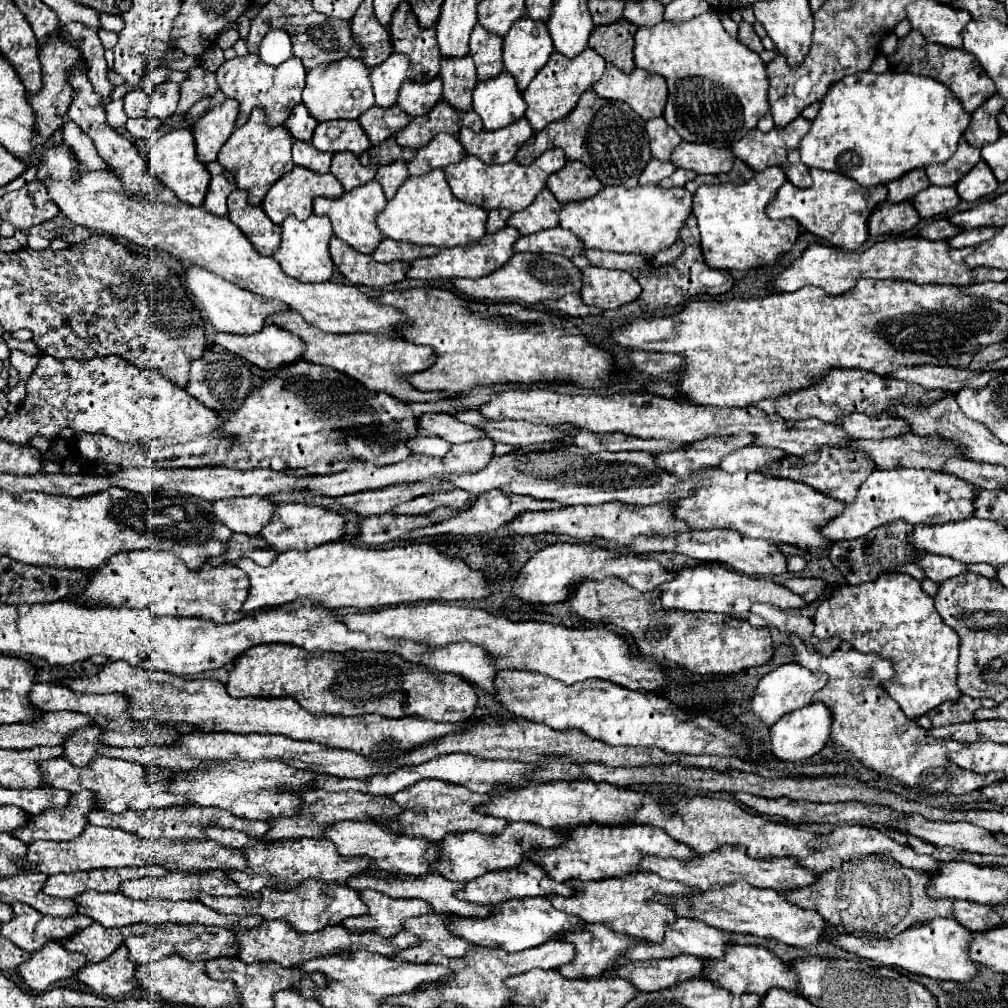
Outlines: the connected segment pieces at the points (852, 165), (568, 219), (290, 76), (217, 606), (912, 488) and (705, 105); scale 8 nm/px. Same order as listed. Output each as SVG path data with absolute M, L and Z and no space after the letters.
M871 71L855 73L837 81L837 85L833 85L821 101L821 111L811 123L811 131L799 143L801 163L809 169L817 167L823 171L847 175L859 185L871 189L875 185L885 185L893 179L899 179L913 169L945 163L955 153L969 121L971 115L963 109L953 91L931 77L893 71L881 75Z
M639 185L635 189L605 187L597 197L589 201L569 203L559 213L561 227L573 231L587 249L615 251L615 253L639 253L653 257L659 251L671 247L679 229L685 225L691 213L693 193L685 187L663 189L659 185Z
M249 53L245 57L225 61L221 69L217 69L217 83L227 97L239 101L239 117L235 121L235 127L245 125L255 107L261 107L265 111L269 127L279 127L291 115L293 107L301 103L301 91L305 87L305 69L301 65L301 59L297 57L291 57L277 67L271 67L265 65L259 55Z
M121 551L109 559L109 563L97 571L91 573L91 581L85 589L85 593L77 599L77 603L85 605L101 605L101 607L129 607L129 609L149 609L155 615L171 615L171 617L207 617L217 623L235 621L243 617L239 611L243 607L243 601L249 593L249 579L247 575L235 567L233 563L223 565L209 565L205 563L199 571L189 569L179 557L165 551Z
M875 469L857 493L857 501L847 505L845 511L835 517L825 529L825 537L857 539L865 537L871 529L891 521L907 521L911 525L941 525L949 521L969 519L975 511L973 501L979 489L949 473L929 473L929 469Z
M707 11L693 21L685 21L681 25L673 25L669 21L661 21L655 27L639 27L635 33L635 65L647 73L657 73L665 77L669 85L669 99L665 107L665 121L673 127L683 141L707 143L713 147L731 147L739 141L747 131L755 129L757 121L769 111L769 77L765 71L765 63L757 53L741 45L733 39L721 25L719 15Z

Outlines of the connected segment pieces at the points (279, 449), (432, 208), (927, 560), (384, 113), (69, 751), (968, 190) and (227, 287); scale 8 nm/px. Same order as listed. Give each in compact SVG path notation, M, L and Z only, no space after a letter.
M307 361L293 363L283 373L267 379L253 395L245 399L241 409L227 413L223 425L231 437L219 439L229 445L209 455L179 457L155 461L159 467L211 467L223 465L229 469L307 469L309 473L329 475L345 471L353 461L367 461L373 465L399 463L411 455L407 441L417 435L419 417L423 413L439 413L445 403L419 405L415 413L411 405L389 397L387 393L371 393L345 377L343 373L313 365Z
M433 169L433 173L425 175L425 177L409 177L409 181L405 181L405 185L401 185L401 189L395 193L393 201L387 203L387 207L381 211L381 215L377 217L377 225L383 231L385 237L393 239L393 241L403 241L403 243L415 243L415 245L433 245L433 247L465 247L465 245L473 245L477 243L485 233L487 233L487 211L469 203L459 201L447 181L441 169Z
M917 553L917 561L915 561L929 579L933 579L935 583L947 581L951 577L957 577L961 573L967 573L967 565L961 561L953 561L951 557L941 557L941 555L933 555L933 553Z
M395 105L395 109L369 109L365 117L361 117L361 127L365 129L371 145L379 145L387 137L395 135L399 129L409 125L409 115L401 113L401 109Z
M87 725L65 737L61 747L63 747L63 759L71 761L73 765L83 765L97 755L97 747L101 745L97 745L97 731L93 729L93 725Z
M979 161L971 171L969 175L965 175L959 183L957 183L957 193L963 201L977 201L981 197L987 197L991 195L995 189L997 189L997 179L993 175L993 171L989 169L989 165L985 165L985 161Z
M189 267L185 271L185 281L187 281L187 289L195 295L203 317L207 317L207 321L211 321L215 325L215 329L223 331L223 333L253 335L253 333L259 333L267 325L267 317L281 313L281 311L289 311L289 305L249 293L201 267Z

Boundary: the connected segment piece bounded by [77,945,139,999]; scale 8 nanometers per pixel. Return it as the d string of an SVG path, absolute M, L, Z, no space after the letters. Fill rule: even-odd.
M121 945L105 961L81 967L77 971L77 979L91 987L95 995L117 999L139 987L137 981L133 981L135 967L137 965L127 959L125 945Z

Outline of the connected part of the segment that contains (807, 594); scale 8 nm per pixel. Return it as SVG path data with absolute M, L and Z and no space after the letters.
M797 577L797 579L787 579L785 583L783 583L785 587L789 587L793 593L797 593L797 595L801 595L801 597L805 597L805 601L815 601L815 599L819 599L821 597L821 593L825 591L825 587L827 587L827 583L823 581L823 579L801 579L801 577Z

